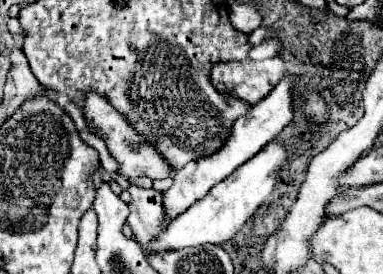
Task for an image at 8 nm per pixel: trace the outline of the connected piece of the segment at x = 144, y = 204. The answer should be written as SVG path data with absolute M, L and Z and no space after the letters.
M131 185L129 187L131 193L131 201L129 201L129 217L127 217L127 225L131 227L135 241L147 251L153 239L157 239L163 231L167 231L167 227L171 225L171 217L165 211L163 205L163 193L145 187L137 187Z

